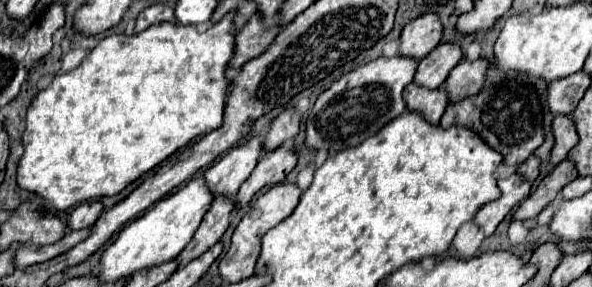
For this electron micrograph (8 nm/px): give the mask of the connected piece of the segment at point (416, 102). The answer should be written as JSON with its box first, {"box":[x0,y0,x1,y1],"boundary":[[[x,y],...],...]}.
{"box":[403,83,449,123],"boundary":[[[411,83],[405,87],[403,97],[407,101],[407,109],[421,111],[427,117],[427,121],[431,121],[431,123],[439,123],[445,107],[449,105],[449,97],[447,97],[447,91],[443,85],[439,89],[431,91],[417,83]]]}

